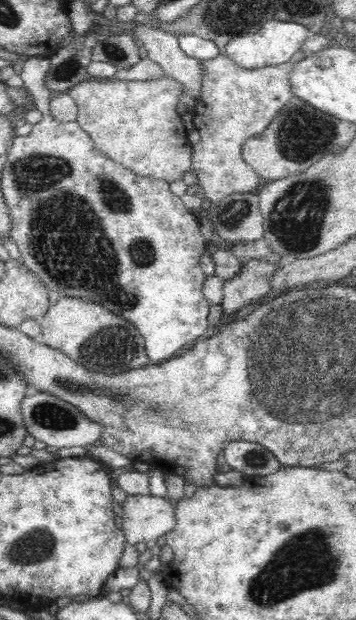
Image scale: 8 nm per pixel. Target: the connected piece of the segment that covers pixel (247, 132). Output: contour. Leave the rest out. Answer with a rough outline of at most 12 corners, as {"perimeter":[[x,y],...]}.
{"perimeter":[[203,61],[191,171],[212,204],[265,182],[241,148],[293,98],[294,64]]}

